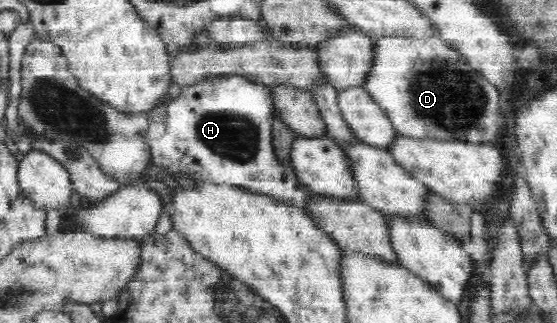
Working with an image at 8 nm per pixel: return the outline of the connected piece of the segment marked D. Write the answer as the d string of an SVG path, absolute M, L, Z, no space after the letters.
M386 37L377 39L376 54L374 59L374 68L372 68L372 73L368 76L368 82L363 86L372 97L374 101L382 105L386 109L386 113L391 118L394 126L398 129L398 133L401 136L411 137L414 139L437 139L444 141L452 140L462 140L469 141L472 143L496 143L498 136L505 132L502 130L502 114L501 114L501 96L499 89L494 87L490 82L487 82L483 77L482 73L471 68L461 52L458 52L455 48L452 48L447 40L442 37L432 37L420 40L414 40L409 38L396 38L396 37Z

